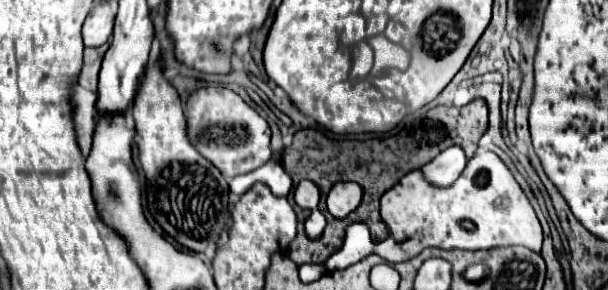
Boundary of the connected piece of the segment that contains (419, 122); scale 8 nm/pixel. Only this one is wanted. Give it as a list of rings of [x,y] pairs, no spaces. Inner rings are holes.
[[[477,98],[473,102],[469,102],[467,106],[437,106],[427,110],[425,114],[413,114],[405,120],[401,132],[397,132],[395,136],[389,138],[371,138],[371,140],[331,140],[327,138],[323,132],[319,130],[299,130],[293,136],[293,142],[289,146],[285,146],[283,156],[281,156],[281,164],[287,170],[287,174],[293,178],[293,182],[299,182],[303,178],[313,180],[319,190],[321,190],[321,202],[319,202],[319,210],[325,214],[327,218],[327,226],[321,234],[321,238],[317,240],[317,248],[295,248],[289,250],[289,258],[293,262],[307,264],[307,262],[319,262],[323,264],[333,252],[339,250],[339,246],[343,244],[345,238],[345,226],[349,222],[365,222],[371,230],[371,238],[373,242],[383,242],[389,234],[389,228],[385,226],[385,222],[379,216],[379,198],[381,194],[385,194],[403,174],[417,170],[421,166],[425,166],[427,162],[431,162],[439,152],[443,152],[449,146],[461,146],[467,154],[467,158],[471,158],[477,150],[477,144],[481,140],[481,136],[487,130],[487,102],[483,98]],[[341,180],[353,180],[357,184],[363,186],[363,202],[359,204],[359,208],[353,212],[353,218],[345,218],[345,220],[337,220],[327,212],[325,206],[325,198],[327,192],[331,190],[331,186],[335,182]]]

